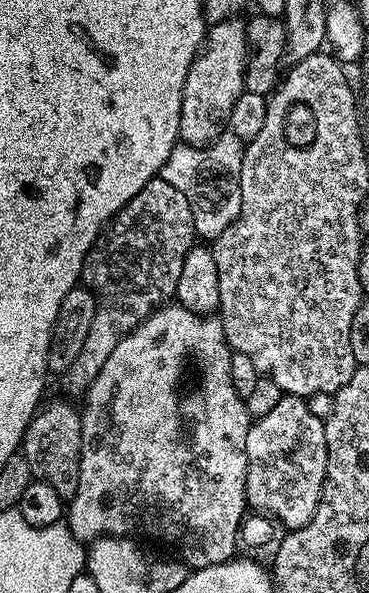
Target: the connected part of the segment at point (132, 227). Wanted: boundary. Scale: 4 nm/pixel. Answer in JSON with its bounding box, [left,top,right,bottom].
[63,177,194,394]

